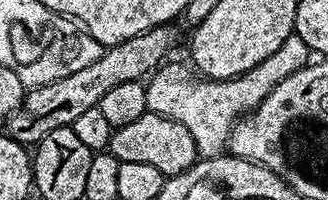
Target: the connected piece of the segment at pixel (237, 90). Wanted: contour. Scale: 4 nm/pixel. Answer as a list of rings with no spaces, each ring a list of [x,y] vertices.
[[[293,32],[273,55],[230,80],[205,79],[198,76],[189,64],[169,60],[163,62],[145,84],[147,107],[151,113],[182,123],[190,131],[201,160],[221,157],[227,150],[232,128],[240,117],[255,110],[278,82],[288,78],[294,71],[304,69],[311,59],[309,45]]]

